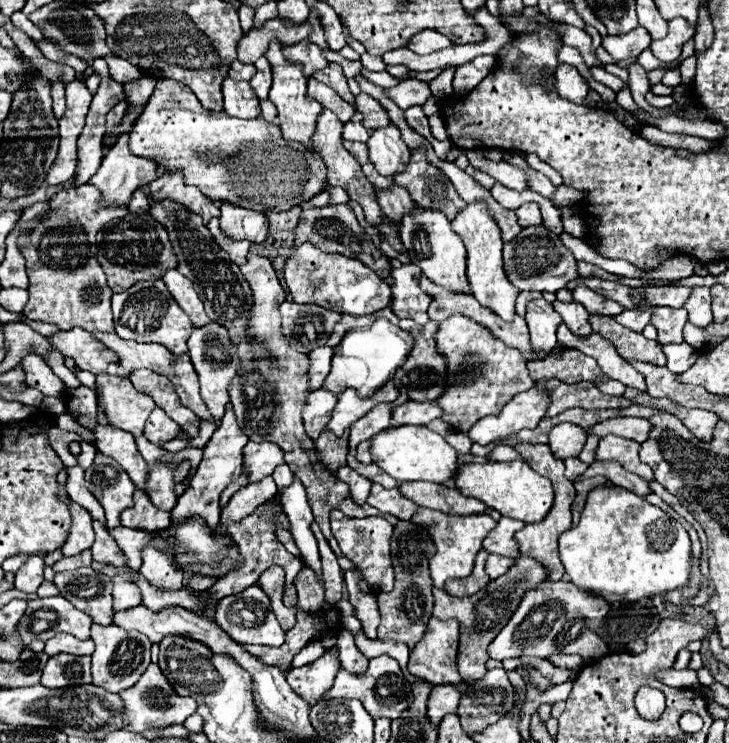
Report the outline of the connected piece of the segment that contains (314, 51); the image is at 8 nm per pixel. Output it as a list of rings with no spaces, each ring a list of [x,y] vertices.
[[[307,39],[289,47],[283,47],[283,55],[291,63],[301,63],[303,65],[303,75],[311,77],[315,71],[327,67],[327,59],[321,55],[321,49]]]

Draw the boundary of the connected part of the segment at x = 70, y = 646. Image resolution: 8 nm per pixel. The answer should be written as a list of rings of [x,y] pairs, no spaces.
[[[59,633],[55,637],[51,637],[45,643],[45,653],[49,657],[59,655],[59,653],[71,653],[71,655],[91,655],[93,653],[93,641],[79,641],[73,635],[67,633]]]

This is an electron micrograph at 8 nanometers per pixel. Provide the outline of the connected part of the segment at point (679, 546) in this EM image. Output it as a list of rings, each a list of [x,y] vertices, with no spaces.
[[[615,485],[595,487],[577,527],[559,537],[565,575],[577,587],[611,601],[639,601],[687,585],[691,541],[687,531],[659,507]]]

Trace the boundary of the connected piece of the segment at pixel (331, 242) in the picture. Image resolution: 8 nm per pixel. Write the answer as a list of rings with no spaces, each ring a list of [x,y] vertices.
[[[329,205],[329,207],[319,207],[319,209],[313,209],[313,207],[303,209],[297,229],[295,229],[295,245],[301,245],[301,243],[313,243],[315,247],[319,247],[325,253],[339,253],[339,255],[345,255],[351,259],[359,259],[361,263],[371,267],[381,279],[389,279],[389,273],[391,273],[389,259],[373,245],[371,237],[359,225],[353,211],[349,209],[349,205]]]

